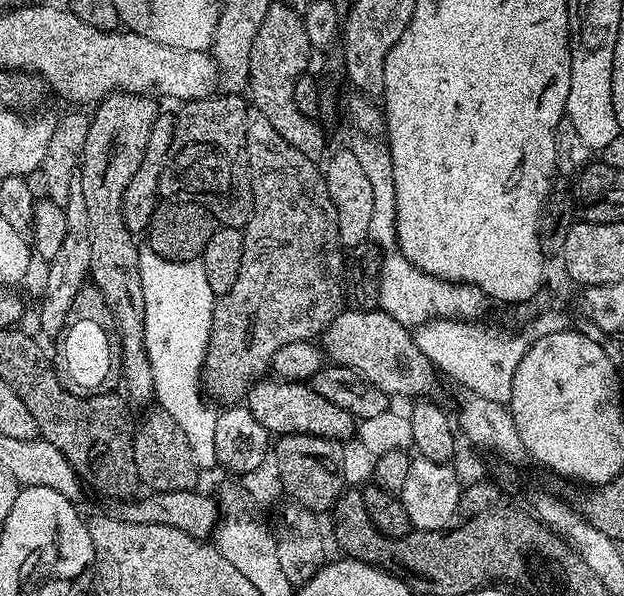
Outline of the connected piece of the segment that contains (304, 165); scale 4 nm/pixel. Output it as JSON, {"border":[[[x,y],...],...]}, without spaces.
{"border":[[[254,108],[248,109],[247,119],[245,120],[245,144],[247,145],[247,169],[251,176],[251,195],[255,201],[255,209],[251,218],[247,221],[247,225],[242,227],[241,272],[237,272],[237,280],[233,283],[233,288],[229,288],[229,292],[218,295],[215,300],[211,335],[209,336],[207,355],[203,361],[201,375],[202,389],[210,397],[212,394],[216,398],[216,400],[214,399],[216,403],[223,402],[219,404],[238,403],[246,395],[256,379],[268,373],[277,348],[285,348],[285,344],[290,342],[306,342],[318,339],[323,331],[327,329],[327,325],[335,319],[335,315],[340,313],[345,306],[345,257],[343,258],[344,251],[339,245],[337,212],[335,211],[333,200],[329,196],[329,188],[327,187],[324,171],[320,169],[316,162],[309,160],[309,156],[304,156],[301,152],[297,152],[297,148],[293,148],[279,135],[277,128],[273,128],[273,124],[269,124],[269,119]]]}

